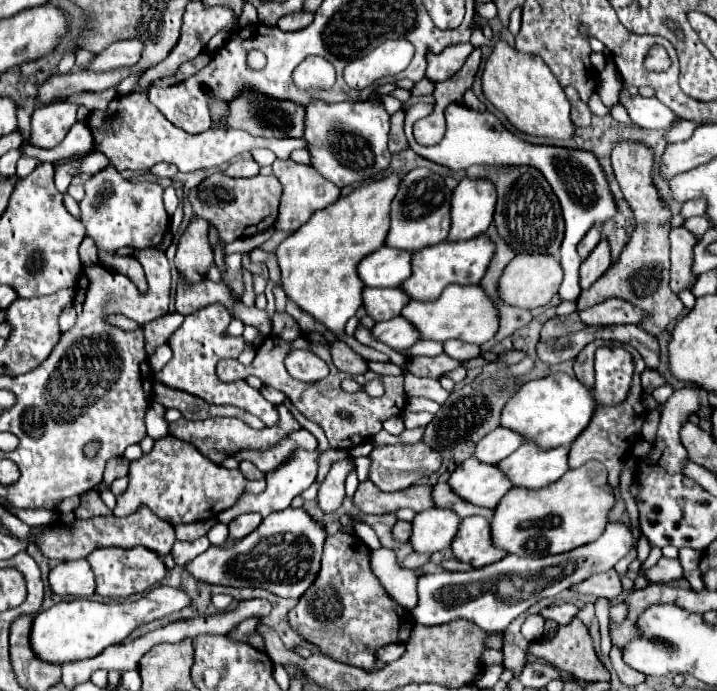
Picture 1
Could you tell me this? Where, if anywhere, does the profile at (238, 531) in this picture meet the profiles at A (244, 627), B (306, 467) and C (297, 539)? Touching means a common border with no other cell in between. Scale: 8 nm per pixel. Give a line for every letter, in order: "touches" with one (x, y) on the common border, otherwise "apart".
A: apart
B: touches (246, 513)
C: touches (253, 530)

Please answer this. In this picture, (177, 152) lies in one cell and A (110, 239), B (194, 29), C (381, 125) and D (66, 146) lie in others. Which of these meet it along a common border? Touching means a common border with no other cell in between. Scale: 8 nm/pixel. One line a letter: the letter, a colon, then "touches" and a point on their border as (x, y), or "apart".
A: touches (115, 168)
B: touches (140, 92)
C: touches (304, 142)
D: touches (92, 135)

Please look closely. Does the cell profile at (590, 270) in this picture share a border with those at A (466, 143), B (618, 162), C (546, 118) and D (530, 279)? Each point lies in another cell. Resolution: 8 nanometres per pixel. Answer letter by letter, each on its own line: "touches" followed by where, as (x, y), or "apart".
A: touches (578, 275)
B: touches (598, 279)
C: apart
D: apart

